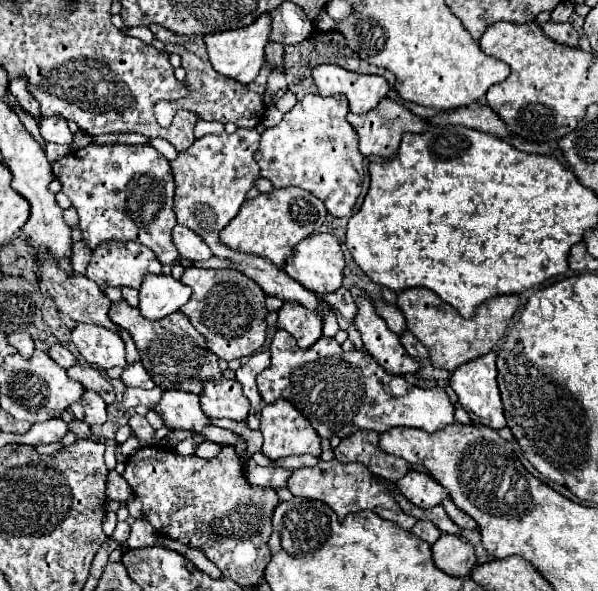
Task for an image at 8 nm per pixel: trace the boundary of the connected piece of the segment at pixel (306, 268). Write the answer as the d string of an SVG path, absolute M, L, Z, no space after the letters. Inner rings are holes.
M324 232L324 234L312 234L306 240L302 240L294 248L294 254L288 258L288 262L284 266L284 272L288 276L292 276L294 280L298 280L308 290L312 290L316 294L324 294L324 292L334 292L342 286L344 268L346 268L346 260L344 260L340 240L334 234Z

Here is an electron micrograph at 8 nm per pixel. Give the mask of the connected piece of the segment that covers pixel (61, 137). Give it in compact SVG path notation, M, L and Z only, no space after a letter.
M50 116L50 118L42 118L40 120L40 132L42 138L46 142L56 142L56 144L66 144L72 150L76 150L78 146L74 144L74 134L70 132L66 120L62 116Z

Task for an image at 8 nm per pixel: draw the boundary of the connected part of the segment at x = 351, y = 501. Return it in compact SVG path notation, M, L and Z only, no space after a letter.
M336 458L330 462L320 460L316 466L304 466L304 468L296 468L292 472L292 476L288 478L286 488L294 494L294 496L302 496L302 498L312 498L312 500L320 500L326 502L340 520L346 518L346 514L350 512L358 512L358 510L372 510L376 512L380 518L396 522L400 528L410 530L418 518L408 516L406 512L402 512L402 508L394 502L394 498L390 496L390 492L386 492L386 488L382 488L382 484L374 478L374 474L362 466L362 464L342 464Z

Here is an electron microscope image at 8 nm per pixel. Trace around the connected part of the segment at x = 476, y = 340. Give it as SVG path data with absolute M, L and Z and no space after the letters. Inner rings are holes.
M408 288L398 294L398 308L404 312L408 330L428 348L432 364L448 372L454 372L458 366L488 354L506 334L518 306L518 294L502 294L498 298L486 300L472 318L462 318L450 304L440 300L428 288Z

